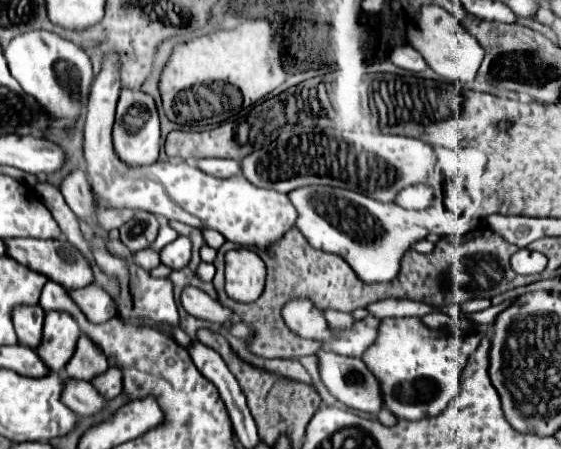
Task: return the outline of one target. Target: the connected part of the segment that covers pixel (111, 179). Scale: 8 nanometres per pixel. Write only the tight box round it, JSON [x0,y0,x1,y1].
[83,54,297,252]

